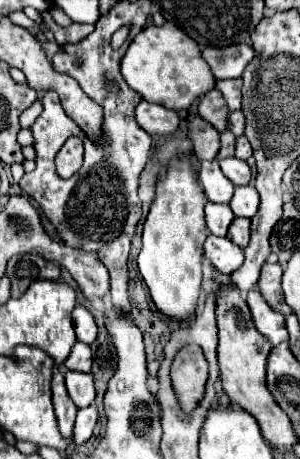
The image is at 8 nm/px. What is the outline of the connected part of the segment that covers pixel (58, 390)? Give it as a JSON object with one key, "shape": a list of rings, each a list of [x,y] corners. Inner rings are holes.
{"shape":[[[57,372],[53,376],[53,406],[55,406],[55,414],[57,414],[57,422],[59,422],[59,430],[63,434],[65,440],[71,438],[73,434],[73,424],[75,424],[75,414],[77,414],[77,406],[73,404],[73,400],[69,400],[67,388],[65,388],[65,380],[63,374]]]}

